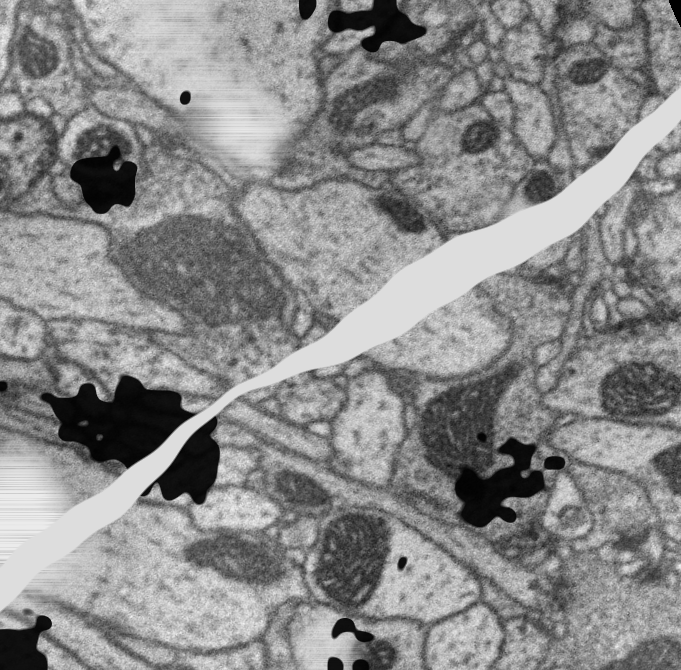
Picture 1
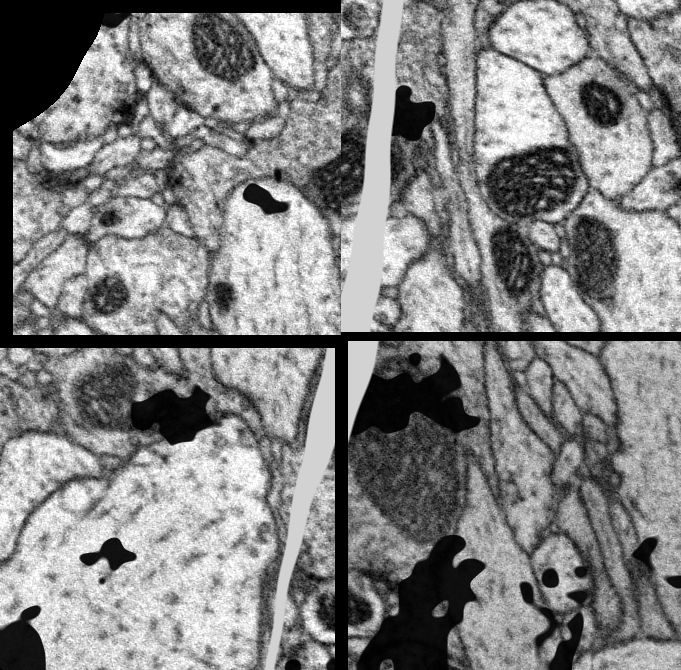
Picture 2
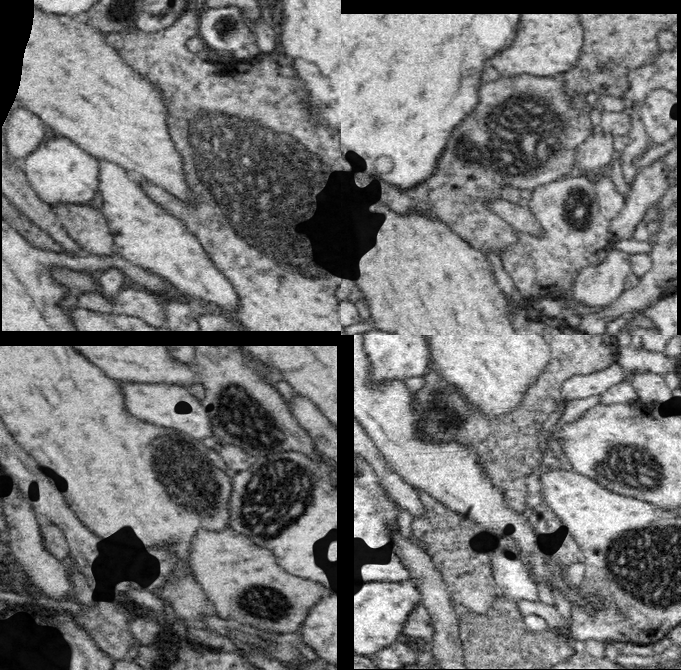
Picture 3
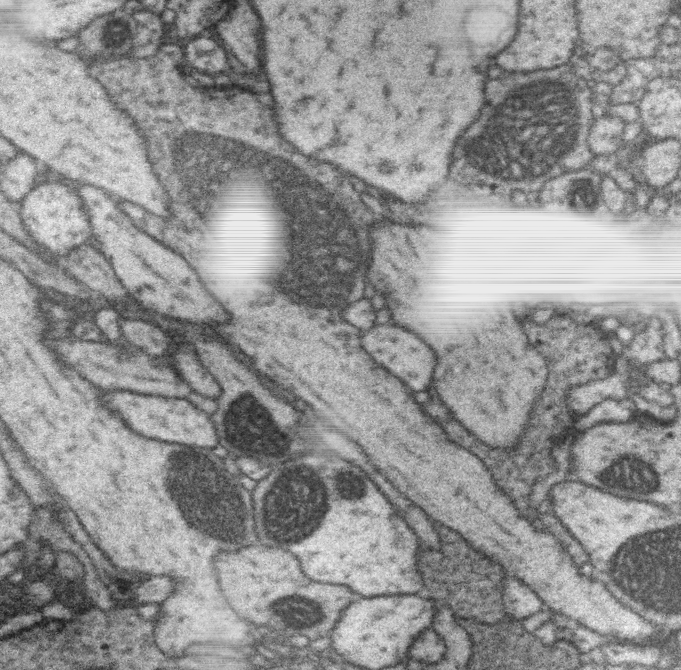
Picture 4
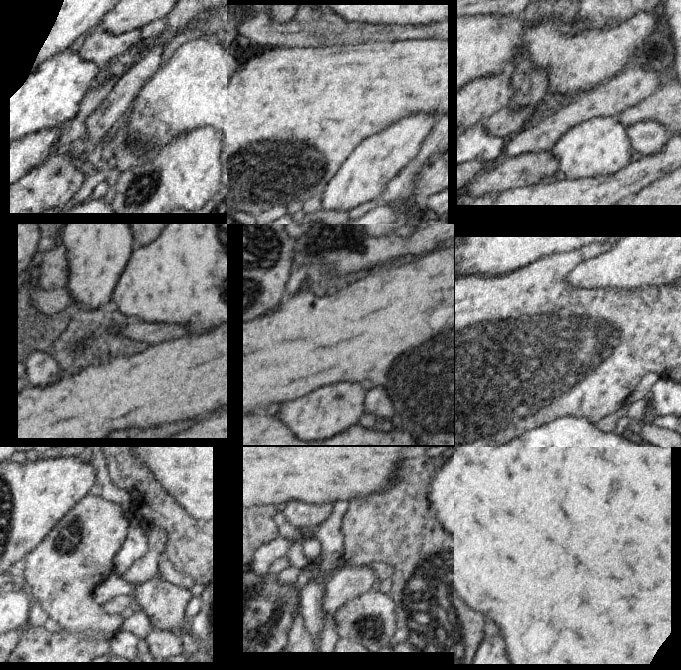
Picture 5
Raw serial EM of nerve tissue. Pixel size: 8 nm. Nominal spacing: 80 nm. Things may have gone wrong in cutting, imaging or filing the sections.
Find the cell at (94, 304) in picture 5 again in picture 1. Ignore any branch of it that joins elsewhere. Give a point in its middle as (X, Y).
(462, 647)

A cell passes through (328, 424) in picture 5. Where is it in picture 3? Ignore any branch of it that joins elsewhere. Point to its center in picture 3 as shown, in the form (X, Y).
(398, 346)

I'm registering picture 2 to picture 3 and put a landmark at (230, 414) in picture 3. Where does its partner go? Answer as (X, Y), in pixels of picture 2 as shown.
(527, 280)

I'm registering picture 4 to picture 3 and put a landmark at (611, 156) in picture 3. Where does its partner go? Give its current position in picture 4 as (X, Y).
(614, 149)

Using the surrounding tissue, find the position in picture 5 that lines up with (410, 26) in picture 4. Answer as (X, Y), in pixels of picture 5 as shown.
(572, 575)

